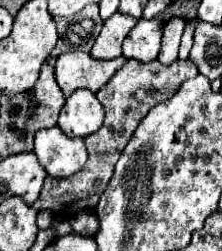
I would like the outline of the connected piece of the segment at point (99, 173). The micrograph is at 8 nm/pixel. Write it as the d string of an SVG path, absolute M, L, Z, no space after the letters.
M159 59L149 61L149 63L127 61L127 65L123 65L111 77L111 81L97 93L97 99L105 107L105 121L97 133L91 133L85 137L85 145L89 151L87 165L79 173L75 173L63 181L55 179L55 177L45 177L41 195L31 207L37 211L51 209L55 213L55 217L61 217L61 219L73 217L75 213L79 213L83 209L95 209L101 193L105 191L105 187L113 175L113 167L115 167L123 147L131 139L131 135L137 129L137 125L141 123L141 119L147 115L147 111L155 105L159 105L161 101L169 99L181 87L183 81L187 81L189 77L195 77L197 74L197 67L191 59L187 59L187 61L177 59L171 65L163 65Z

